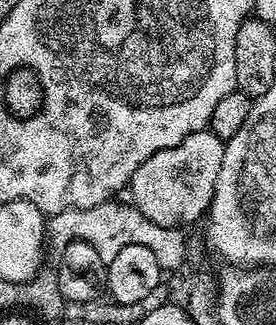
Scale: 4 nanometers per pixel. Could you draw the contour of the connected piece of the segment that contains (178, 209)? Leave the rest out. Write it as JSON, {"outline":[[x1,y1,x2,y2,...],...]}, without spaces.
{"outline":[[208,129,184,137,180,145,152,153,152,157,140,164,130,178,128,192,133,206,148,221,160,226,182,229,186,227,185,223,194,223,197,219,199,222,210,210,223,157,223,140,216,138]]}

